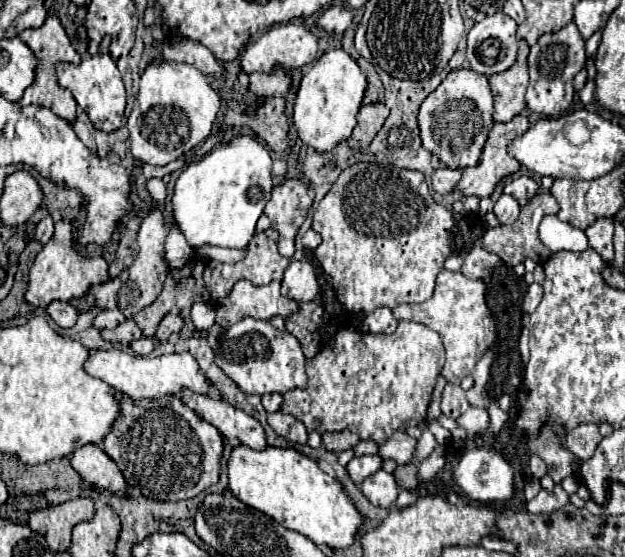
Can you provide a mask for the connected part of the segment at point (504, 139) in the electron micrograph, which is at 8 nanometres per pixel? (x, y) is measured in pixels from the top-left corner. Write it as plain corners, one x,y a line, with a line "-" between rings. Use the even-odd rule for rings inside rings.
515,115
513,121
509,121
509,123
495,123
495,127
491,129
489,139
487,139
487,143
485,143
483,157
481,157
479,165
477,165
477,167
467,167
467,169
463,169
463,179
459,181
457,191
461,191
463,195
489,197
489,195
495,191
497,183
499,183
503,177
517,173
517,171
521,169
521,165
519,165
519,161
515,161
515,157
509,155
507,145
509,145
515,137
521,137
529,127
531,127
531,123
529,123
529,119
523,117
523,115

